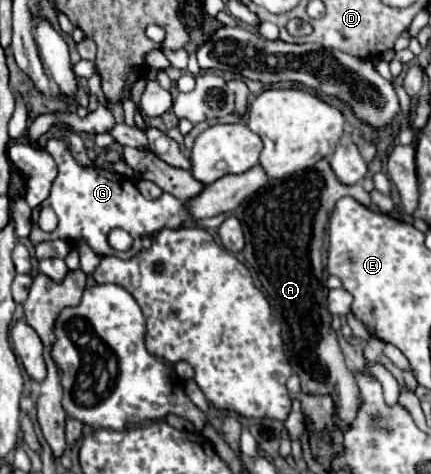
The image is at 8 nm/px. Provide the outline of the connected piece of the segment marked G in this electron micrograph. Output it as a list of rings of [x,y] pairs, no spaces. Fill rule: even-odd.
[[[51,138],[45,144],[45,150],[53,156],[57,162],[59,174],[51,186],[49,198],[43,200],[43,206],[51,206],[59,218],[59,226],[55,232],[47,234],[41,228],[37,228],[37,216],[39,210],[33,210],[33,230],[29,234],[31,244],[39,244],[45,240],[65,240],[65,242],[85,242],[97,256],[117,256],[123,260],[133,258],[141,252],[141,238],[153,232],[159,232],[161,228],[181,228],[183,222],[191,220],[189,210],[185,208],[185,202],[177,200],[171,194],[163,194],[157,200],[147,200],[137,190],[135,182],[121,182],[123,176],[97,168],[97,166],[79,166],[69,150],[69,144],[63,138]],[[113,228],[127,230],[135,244],[127,252],[117,252],[107,244],[107,234]]]

